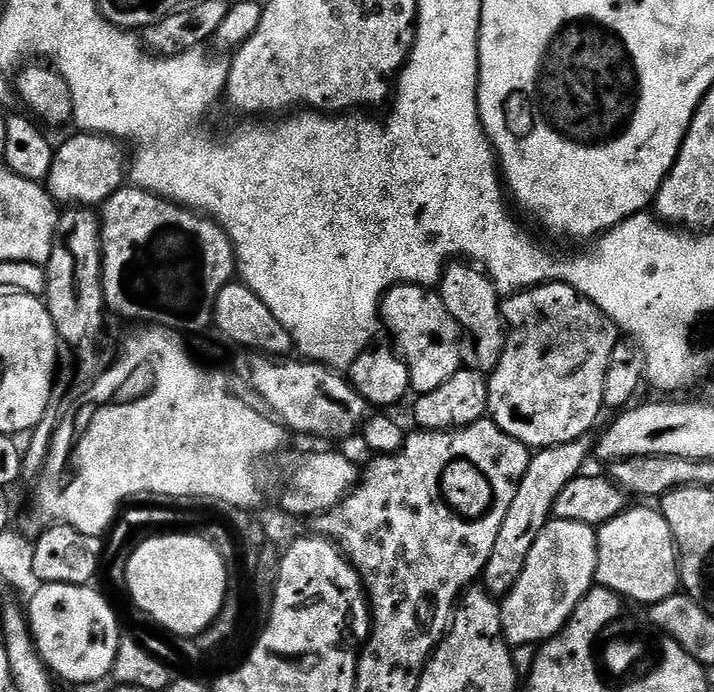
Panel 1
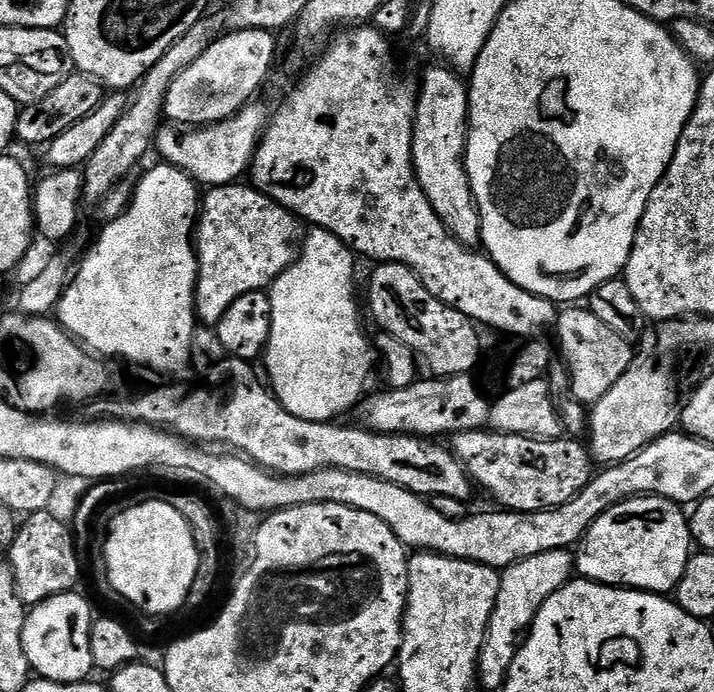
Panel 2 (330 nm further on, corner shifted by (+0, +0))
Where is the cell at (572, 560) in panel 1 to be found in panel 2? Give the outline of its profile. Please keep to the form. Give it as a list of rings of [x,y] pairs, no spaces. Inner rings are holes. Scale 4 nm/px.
[[[550,550],[546,554],[534,554],[534,558],[526,558],[503,569],[498,598],[494,602],[492,617],[488,623],[488,633],[484,635],[484,649],[480,651],[480,668],[507,670],[512,665],[512,659],[516,657],[522,633],[532,627],[532,620],[546,602],[546,598],[550,598],[550,594],[569,583],[573,576],[574,556],[568,550]]]

